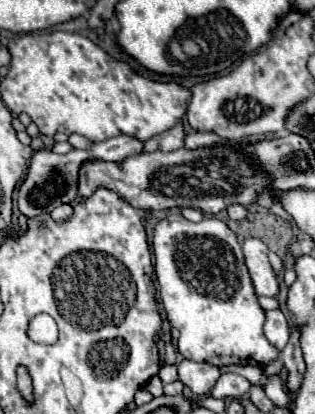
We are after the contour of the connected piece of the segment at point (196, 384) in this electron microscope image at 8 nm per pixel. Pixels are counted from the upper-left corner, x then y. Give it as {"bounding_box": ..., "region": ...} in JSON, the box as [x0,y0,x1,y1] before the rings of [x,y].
{"bounding_box":[178,361,220,395],"region":[[[180,361],[178,363],[178,377],[180,381],[190,387],[192,393],[196,395],[206,395],[214,387],[214,383],[220,377],[220,369],[208,363],[196,363],[196,361]]]}

